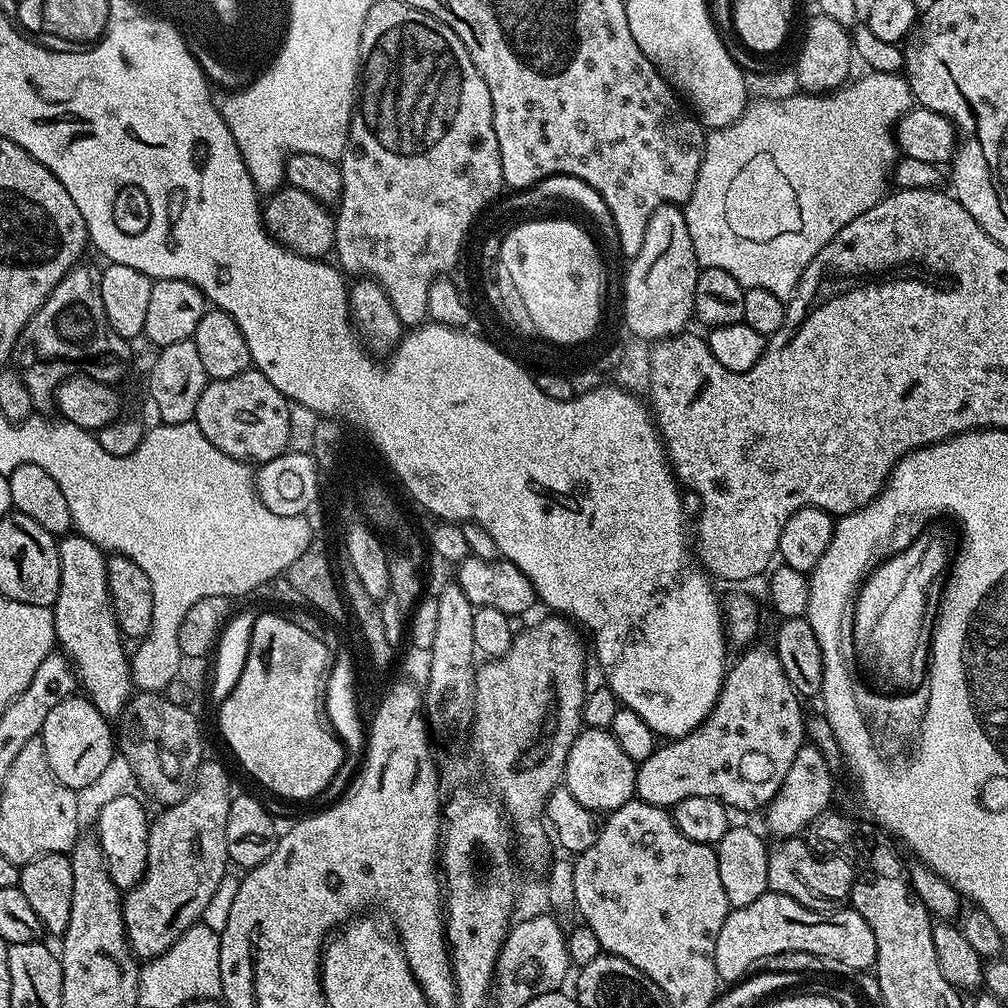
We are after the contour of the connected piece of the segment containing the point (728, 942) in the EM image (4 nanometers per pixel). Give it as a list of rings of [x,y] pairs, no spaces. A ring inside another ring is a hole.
[[[766,891],[750,906],[732,908],[722,934],[718,934],[714,962],[721,981],[739,982],[757,967],[759,960],[780,956],[783,952],[805,952],[808,956],[825,956],[844,968],[868,970],[876,963],[878,933],[866,926],[866,918],[845,906],[839,912],[815,912],[794,898]]]

